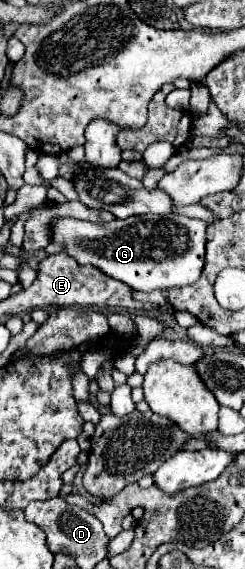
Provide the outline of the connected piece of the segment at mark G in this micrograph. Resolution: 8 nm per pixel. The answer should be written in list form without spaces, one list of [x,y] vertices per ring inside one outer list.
[[[181,214],[131,216],[109,224],[63,218],[53,224],[53,242],[63,242],[65,252],[79,264],[95,266],[107,276],[125,282],[133,290],[153,292],[187,286],[201,276],[205,258],[205,228],[207,224],[203,220]]]

